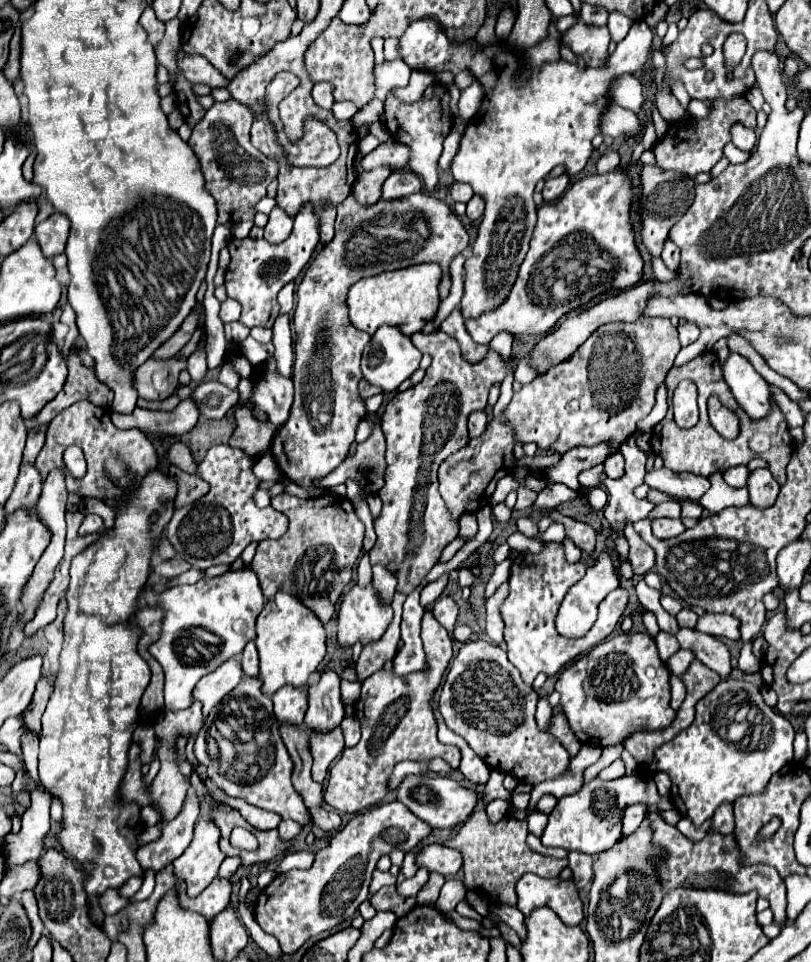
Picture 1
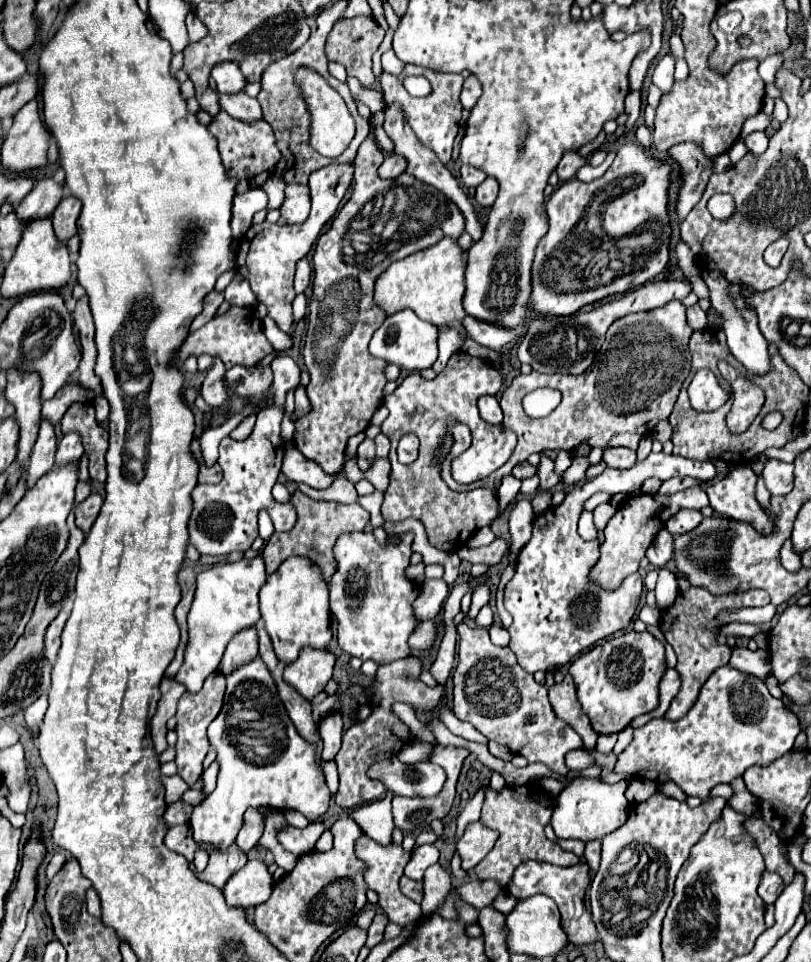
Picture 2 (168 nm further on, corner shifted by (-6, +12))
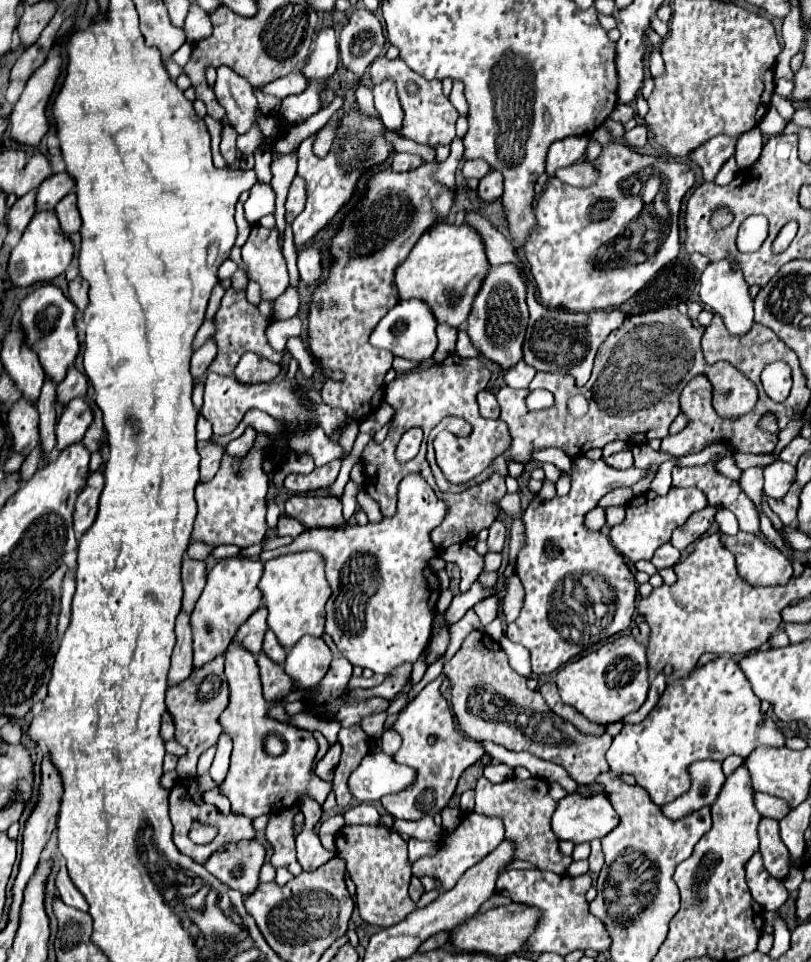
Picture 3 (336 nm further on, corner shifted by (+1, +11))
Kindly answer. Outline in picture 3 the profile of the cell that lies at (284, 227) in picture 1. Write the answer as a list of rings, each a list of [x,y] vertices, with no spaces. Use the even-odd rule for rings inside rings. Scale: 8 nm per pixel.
[[[295,176],[295,180],[291,182],[289,194],[287,194],[287,202],[285,202],[285,220],[293,222],[305,208],[305,182]]]

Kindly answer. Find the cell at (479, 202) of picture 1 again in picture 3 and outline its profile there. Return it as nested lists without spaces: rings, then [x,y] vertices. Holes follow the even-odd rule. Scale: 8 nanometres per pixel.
[[[491,170],[487,176],[481,178],[479,182],[479,188],[477,188],[479,196],[485,200],[485,202],[493,202],[501,196],[503,192],[503,178],[501,178],[501,172],[497,170]]]

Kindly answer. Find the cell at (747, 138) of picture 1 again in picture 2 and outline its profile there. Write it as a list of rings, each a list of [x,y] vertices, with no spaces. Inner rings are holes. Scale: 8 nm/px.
[[[754,131],[746,137],[746,147],[750,153],[762,153],[768,147],[768,137],[764,131]]]

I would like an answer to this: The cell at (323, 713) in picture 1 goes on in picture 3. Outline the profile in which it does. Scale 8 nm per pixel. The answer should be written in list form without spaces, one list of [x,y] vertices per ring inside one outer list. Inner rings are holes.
[[[339,744],[331,746],[329,752],[323,756],[323,760],[317,764],[315,774],[317,774],[321,780],[325,780],[325,782],[333,782],[333,772],[335,772],[335,768],[337,768],[337,764],[339,764],[339,756],[341,756],[341,746],[339,746]]]

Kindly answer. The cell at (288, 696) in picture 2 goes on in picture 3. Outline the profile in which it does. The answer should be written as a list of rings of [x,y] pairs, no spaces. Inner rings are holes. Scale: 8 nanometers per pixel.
[[[263,652],[257,658],[257,666],[261,672],[261,682],[263,682],[263,696],[267,702],[279,702],[291,692],[293,680],[289,680],[289,674],[285,674],[283,666],[273,664]]]

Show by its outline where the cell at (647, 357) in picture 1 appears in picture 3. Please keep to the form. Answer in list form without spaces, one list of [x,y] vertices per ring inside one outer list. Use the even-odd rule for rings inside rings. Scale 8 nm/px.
[[[659,308],[645,314],[627,316],[625,322],[617,330],[613,330],[601,344],[595,356],[593,374],[583,388],[575,384],[573,376],[557,376],[549,372],[539,372],[525,390],[503,386],[497,394],[497,400],[501,406],[501,420],[509,426],[511,446],[503,454],[499,454],[486,470],[466,484],[451,484],[445,480],[435,462],[433,440],[441,430],[449,430],[457,436],[467,436],[471,432],[471,426],[461,418],[441,420],[427,440],[427,460],[439,488],[443,492],[459,493],[485,481],[493,472],[501,472],[503,476],[507,476],[507,460],[527,462],[531,460],[533,448],[555,446],[567,456],[579,456],[591,448],[603,448],[613,440],[625,440],[627,444],[645,444],[651,440],[653,434],[655,438],[665,438],[669,436],[671,422],[681,414],[681,390],[695,376],[707,376],[713,384],[715,410],[719,416],[737,418],[747,414],[757,402],[757,388],[727,361],[705,364],[701,352],[703,332],[705,328],[697,320],[691,320],[677,308]],[[537,388],[549,390],[555,396],[555,402],[547,410],[531,412],[525,406],[525,398]],[[575,394],[585,394],[585,398],[589,400],[589,410],[583,418],[573,418],[567,410],[567,400]]]

